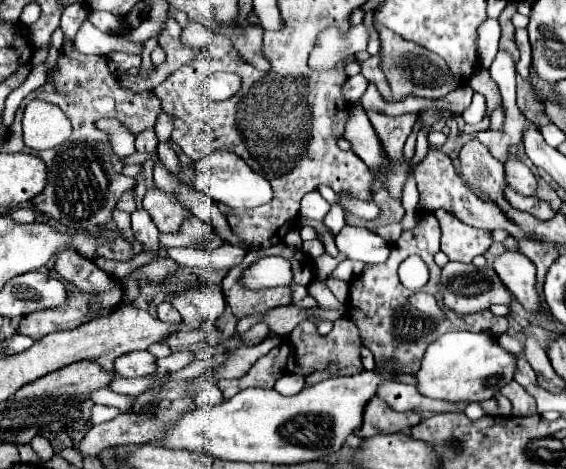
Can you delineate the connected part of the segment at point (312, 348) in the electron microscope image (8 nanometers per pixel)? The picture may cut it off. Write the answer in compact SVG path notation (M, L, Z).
M338 319L334 322L332 331L327 335L320 335L314 323L302 323L288 335L290 345L290 357L288 357L288 371L308 377L314 371L326 371L328 365L338 367L338 375L356 375L360 373L362 361L360 361L360 337L358 329L350 319Z

